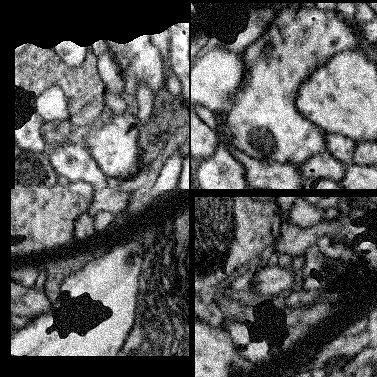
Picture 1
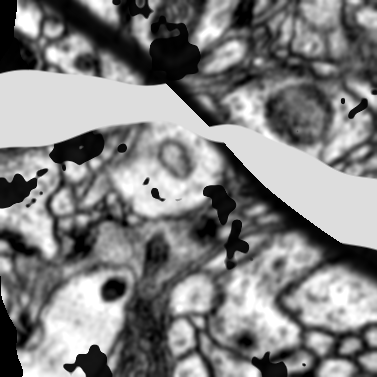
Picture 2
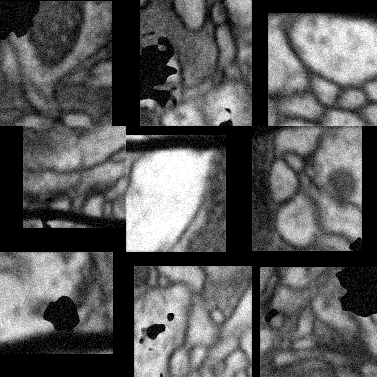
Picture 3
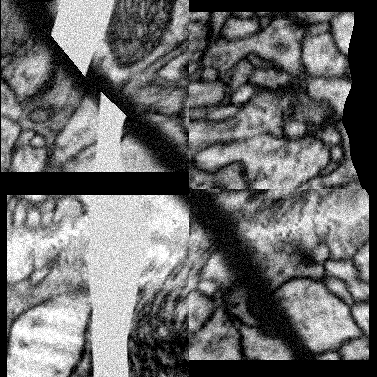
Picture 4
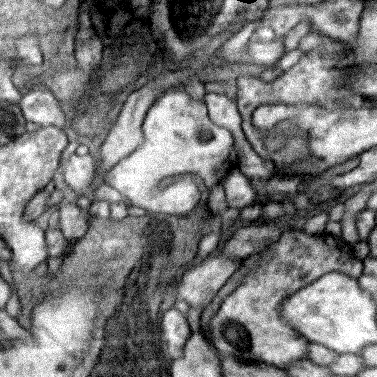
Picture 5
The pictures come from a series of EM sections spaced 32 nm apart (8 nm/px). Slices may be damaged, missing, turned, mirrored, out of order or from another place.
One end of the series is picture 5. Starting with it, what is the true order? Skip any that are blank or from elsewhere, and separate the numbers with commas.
5, 4, 1, 3, 2

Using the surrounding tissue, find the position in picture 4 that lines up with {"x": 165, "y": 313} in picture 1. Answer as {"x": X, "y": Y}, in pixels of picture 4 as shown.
{"x": 149, "y": 352}

